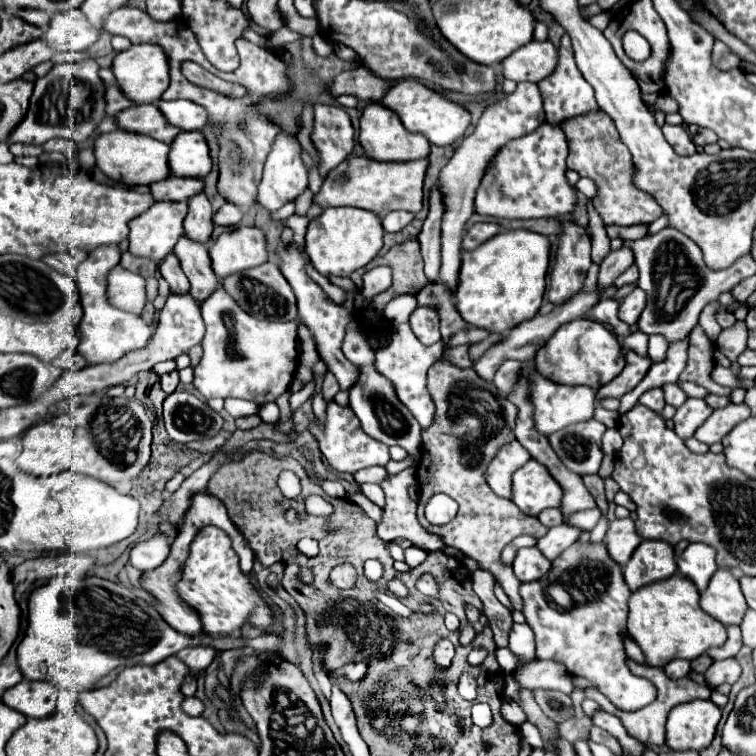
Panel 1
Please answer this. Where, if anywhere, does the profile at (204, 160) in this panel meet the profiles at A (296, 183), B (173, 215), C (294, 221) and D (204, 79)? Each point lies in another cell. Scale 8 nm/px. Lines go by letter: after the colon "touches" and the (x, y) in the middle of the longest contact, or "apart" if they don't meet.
A: apart
B: apart
C: apart
D: apart

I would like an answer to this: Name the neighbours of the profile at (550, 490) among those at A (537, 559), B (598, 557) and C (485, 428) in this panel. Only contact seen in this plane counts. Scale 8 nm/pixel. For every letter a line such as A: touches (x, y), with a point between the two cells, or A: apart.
A: apart
B: apart
C: touches (521, 510)

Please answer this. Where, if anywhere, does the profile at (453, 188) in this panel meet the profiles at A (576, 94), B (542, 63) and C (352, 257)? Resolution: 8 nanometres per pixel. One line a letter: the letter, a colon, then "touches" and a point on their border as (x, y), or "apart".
A: touches (541, 101)
B: touches (527, 81)
C: apart

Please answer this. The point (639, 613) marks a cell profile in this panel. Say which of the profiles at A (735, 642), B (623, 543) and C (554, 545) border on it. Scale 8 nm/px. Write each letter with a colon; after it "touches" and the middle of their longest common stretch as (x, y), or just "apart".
A: touches (723, 642)
B: apart
C: apart

